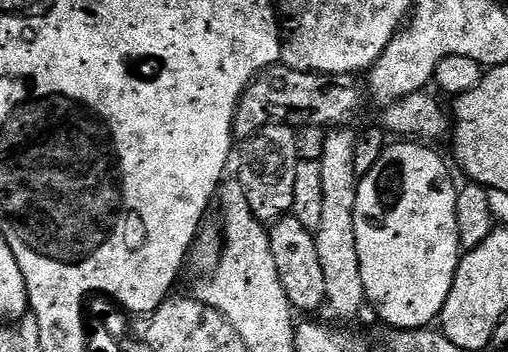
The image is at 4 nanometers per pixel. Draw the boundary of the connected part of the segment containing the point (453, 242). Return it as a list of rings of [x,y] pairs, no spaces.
[[[418,141],[391,142],[358,184],[354,232],[366,302],[394,329],[422,329],[441,316],[462,251],[456,225],[459,188],[434,150]]]

